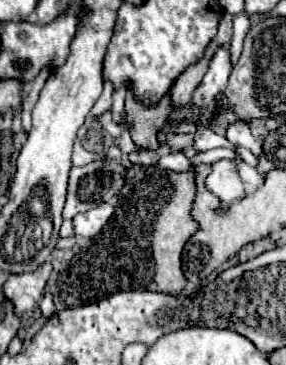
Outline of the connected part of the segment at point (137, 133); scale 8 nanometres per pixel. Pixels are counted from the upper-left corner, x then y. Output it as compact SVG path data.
M132 89L126 93L126 117L132 127L132 141L142 145L144 149L158 149L158 129L168 121L172 111L170 91L160 99L160 105L152 105L152 109L144 109L140 101L136 101L136 93Z

